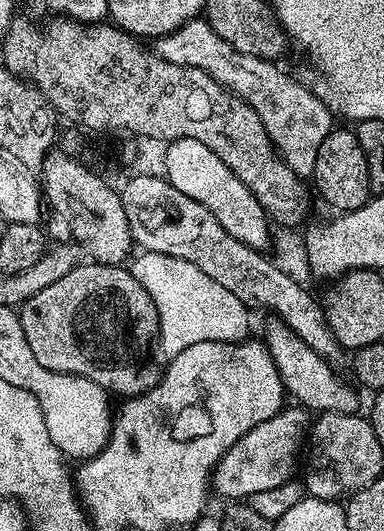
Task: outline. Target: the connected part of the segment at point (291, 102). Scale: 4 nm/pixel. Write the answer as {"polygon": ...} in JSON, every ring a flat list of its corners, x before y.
{"polygon":[[205,19,189,21,176,31,157,38,156,52,158,56,168,59,168,63,196,67,212,75,212,79,216,79,216,83,223,85,228,92,247,101,252,111,260,115,260,123,264,123,264,131,268,131,275,149,278,150,278,156,285,165,298,177,313,178,320,143,324,143,331,129,335,128,336,117,315,95,309,84,301,85,284,70,277,69,274,61,236,51,232,43,220,39,220,35,212,31]]}

